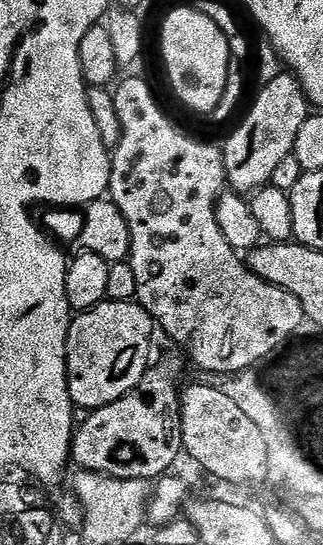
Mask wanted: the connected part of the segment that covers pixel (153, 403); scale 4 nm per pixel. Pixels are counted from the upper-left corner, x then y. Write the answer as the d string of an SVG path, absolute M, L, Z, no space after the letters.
M174 363L151 366L136 389L120 401L91 410L86 423L75 430L72 459L81 470L120 479L157 480L183 454L182 396Z

